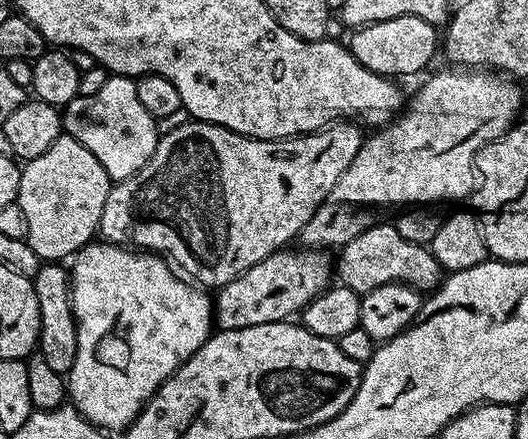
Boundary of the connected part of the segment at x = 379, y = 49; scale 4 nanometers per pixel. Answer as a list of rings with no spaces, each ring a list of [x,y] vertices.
[[[404,16],[403,18],[387,18],[383,22],[364,24],[356,29],[353,36],[347,40],[349,53],[367,70],[377,76],[401,78],[397,76],[413,76],[421,72],[433,60],[433,55],[439,52],[439,32],[436,27],[423,18]]]

